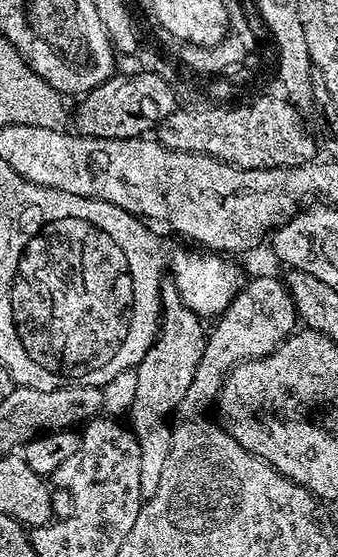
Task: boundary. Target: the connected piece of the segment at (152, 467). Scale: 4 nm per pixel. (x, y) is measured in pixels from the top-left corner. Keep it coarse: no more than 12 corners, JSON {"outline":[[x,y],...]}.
{"outline":[[176,284],[137,364],[127,424],[142,498],[155,495],[171,424],[203,359],[207,329]]}

